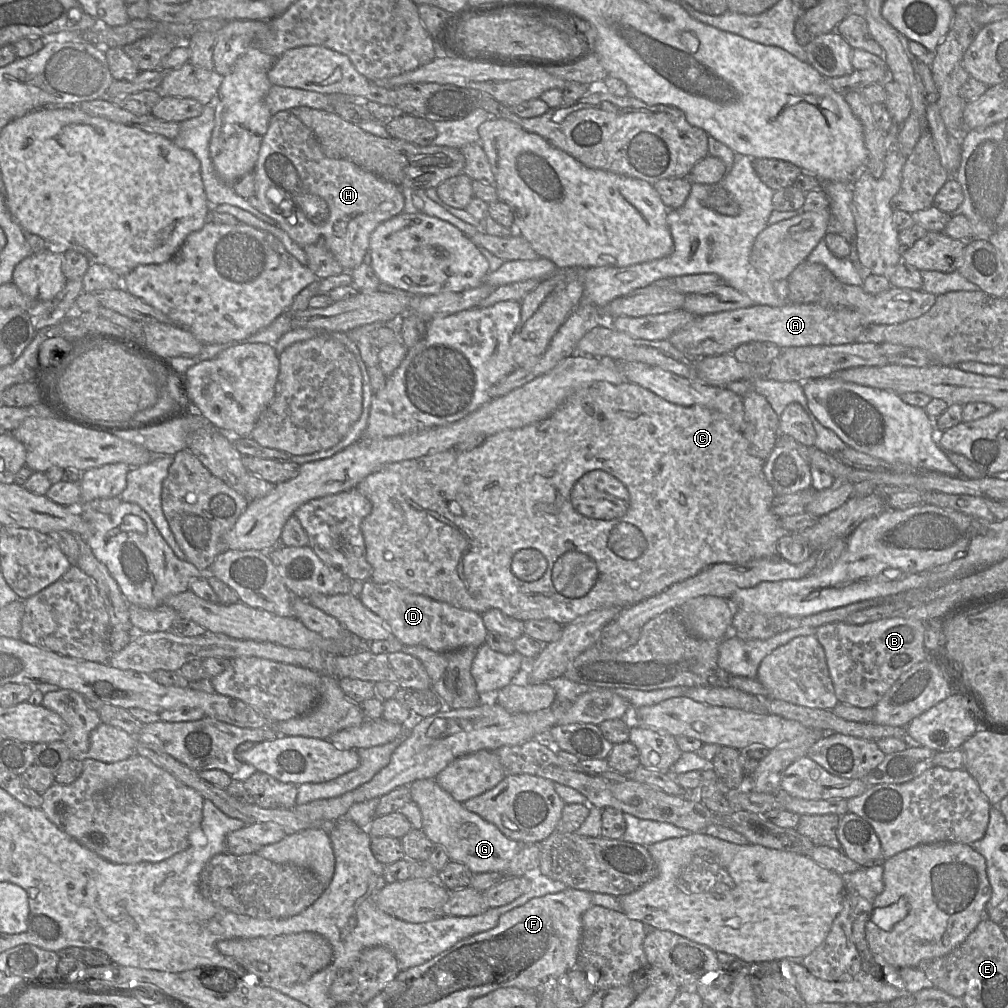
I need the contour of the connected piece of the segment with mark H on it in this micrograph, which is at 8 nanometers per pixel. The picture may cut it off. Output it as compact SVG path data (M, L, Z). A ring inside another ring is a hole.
M289 110L271 116L254 170L256 189L254 195L247 199L250 204L273 219L275 224L300 246L324 245L347 272L365 261L370 235L374 229L380 223L403 212L404 196L399 186L350 160L325 156L313 131Z

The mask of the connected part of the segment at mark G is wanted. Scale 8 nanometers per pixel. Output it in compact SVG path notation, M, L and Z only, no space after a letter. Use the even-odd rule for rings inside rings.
M434 779L413 781L409 789L422 815L421 830L433 844L445 849L450 861L464 864L473 874L503 872L518 853L522 843L507 838L495 825L468 811Z

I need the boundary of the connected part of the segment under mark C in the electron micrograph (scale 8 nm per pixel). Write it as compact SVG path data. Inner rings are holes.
M594 382L573 392L546 419L486 437L473 450L462 452L451 449L391 463L362 480L355 489L372 504L370 514L361 523L366 558L372 567L371 580L381 584L392 583L479 614L496 608L523 622L551 619L564 626L596 609L610 606L625 608L655 596L714 564L740 564L780 555L777 542L788 532L781 526L780 517L772 512L771 505L776 494L763 473L764 463L763 459L750 453L750 444L743 433L719 412L699 405L671 403L632 382Z

